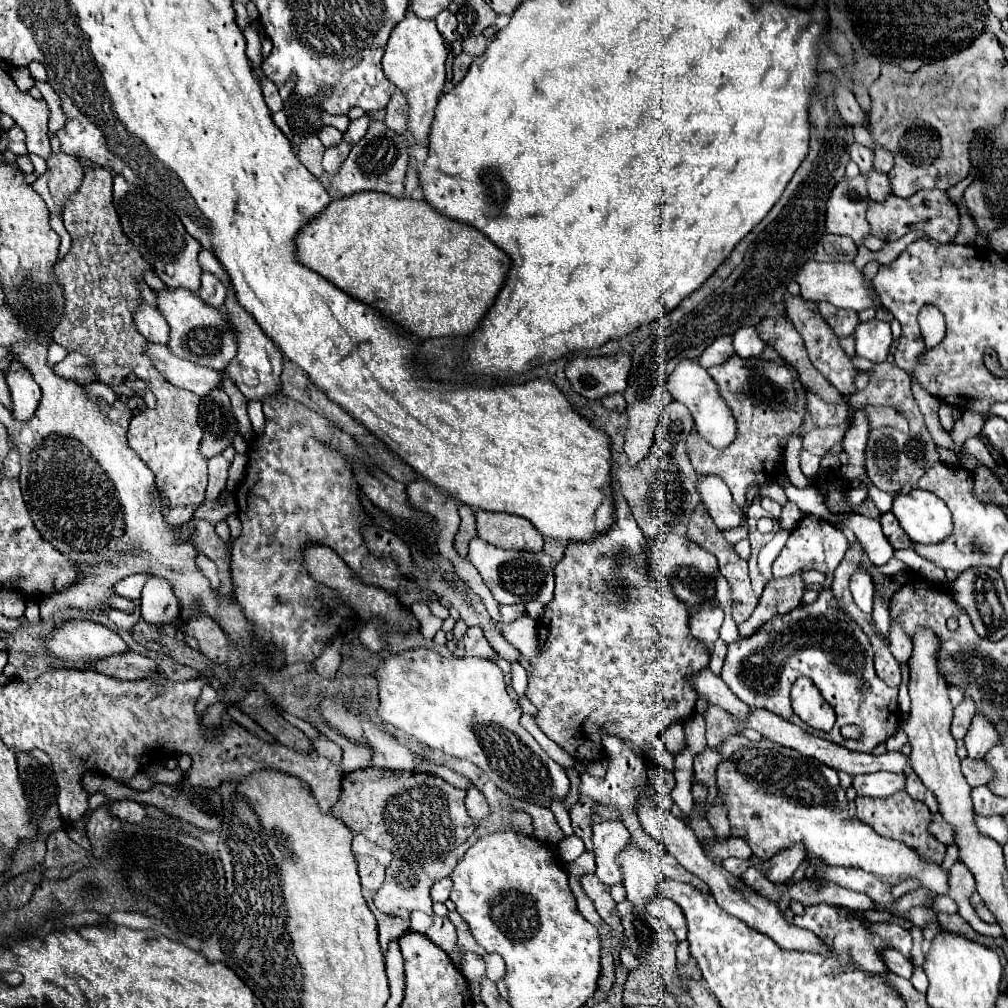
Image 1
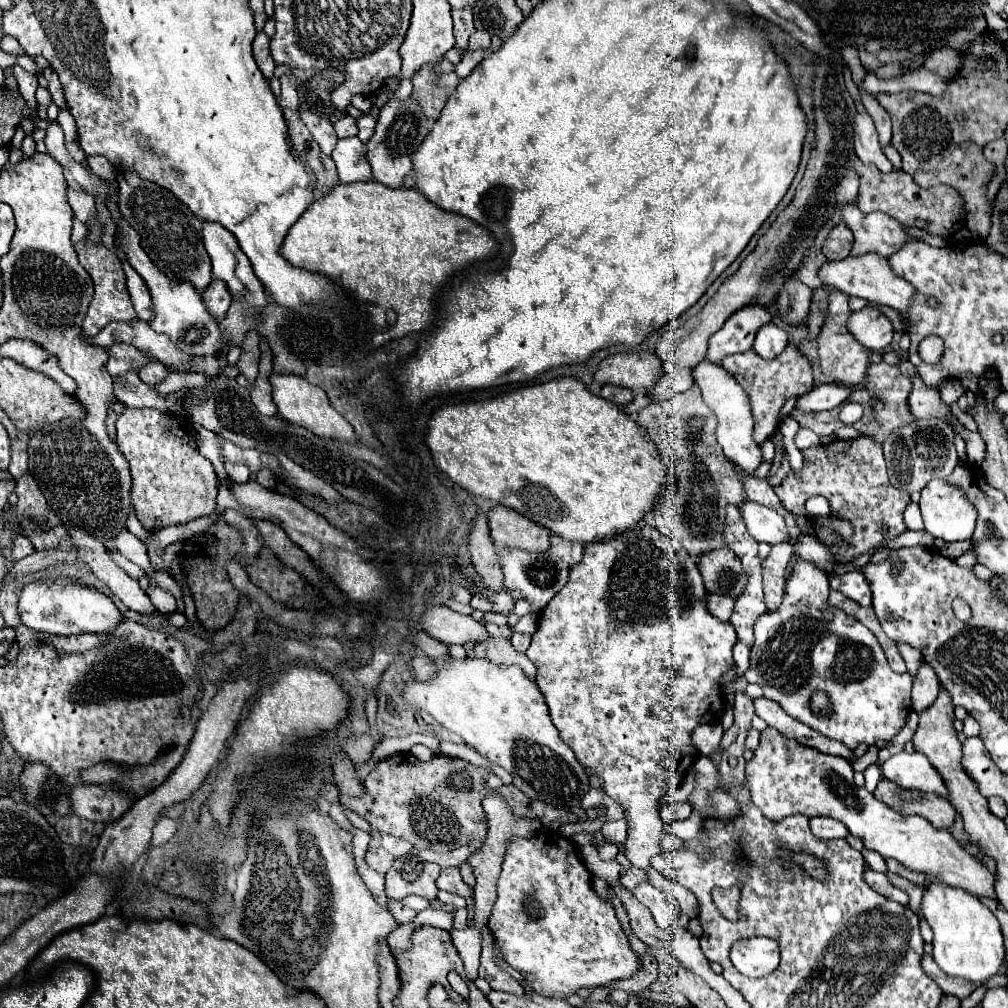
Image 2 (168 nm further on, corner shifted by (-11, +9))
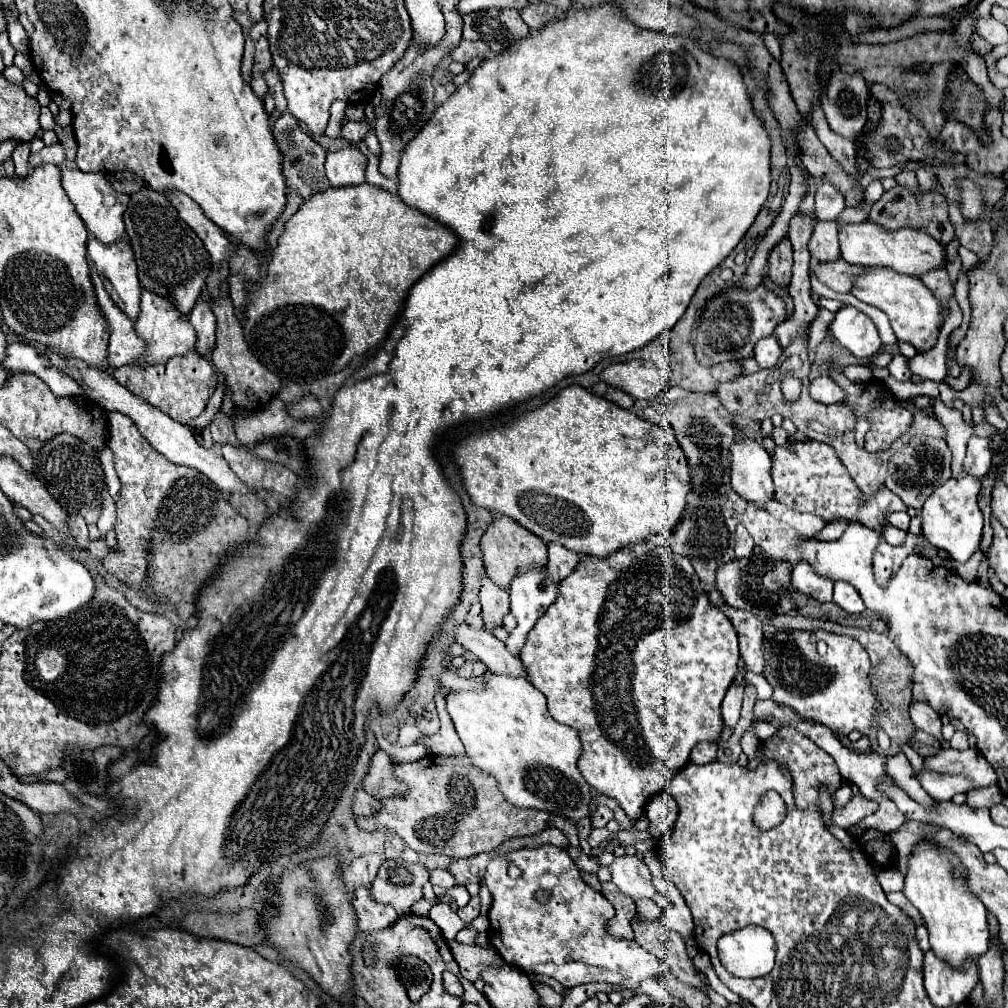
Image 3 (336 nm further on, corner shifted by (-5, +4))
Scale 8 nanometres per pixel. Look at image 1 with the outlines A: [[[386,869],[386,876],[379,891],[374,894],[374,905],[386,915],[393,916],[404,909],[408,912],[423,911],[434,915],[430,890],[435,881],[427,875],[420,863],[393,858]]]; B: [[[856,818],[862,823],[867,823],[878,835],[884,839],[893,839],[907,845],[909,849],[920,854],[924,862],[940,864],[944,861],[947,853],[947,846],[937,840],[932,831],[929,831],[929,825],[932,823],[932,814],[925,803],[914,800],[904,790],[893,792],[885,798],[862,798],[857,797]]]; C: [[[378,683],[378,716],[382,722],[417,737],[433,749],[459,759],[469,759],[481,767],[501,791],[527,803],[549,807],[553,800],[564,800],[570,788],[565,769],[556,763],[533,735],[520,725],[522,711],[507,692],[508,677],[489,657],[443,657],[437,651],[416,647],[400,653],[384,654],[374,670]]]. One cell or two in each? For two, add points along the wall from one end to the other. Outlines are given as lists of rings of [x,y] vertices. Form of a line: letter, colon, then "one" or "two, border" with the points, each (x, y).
A: one
B: one
C: one

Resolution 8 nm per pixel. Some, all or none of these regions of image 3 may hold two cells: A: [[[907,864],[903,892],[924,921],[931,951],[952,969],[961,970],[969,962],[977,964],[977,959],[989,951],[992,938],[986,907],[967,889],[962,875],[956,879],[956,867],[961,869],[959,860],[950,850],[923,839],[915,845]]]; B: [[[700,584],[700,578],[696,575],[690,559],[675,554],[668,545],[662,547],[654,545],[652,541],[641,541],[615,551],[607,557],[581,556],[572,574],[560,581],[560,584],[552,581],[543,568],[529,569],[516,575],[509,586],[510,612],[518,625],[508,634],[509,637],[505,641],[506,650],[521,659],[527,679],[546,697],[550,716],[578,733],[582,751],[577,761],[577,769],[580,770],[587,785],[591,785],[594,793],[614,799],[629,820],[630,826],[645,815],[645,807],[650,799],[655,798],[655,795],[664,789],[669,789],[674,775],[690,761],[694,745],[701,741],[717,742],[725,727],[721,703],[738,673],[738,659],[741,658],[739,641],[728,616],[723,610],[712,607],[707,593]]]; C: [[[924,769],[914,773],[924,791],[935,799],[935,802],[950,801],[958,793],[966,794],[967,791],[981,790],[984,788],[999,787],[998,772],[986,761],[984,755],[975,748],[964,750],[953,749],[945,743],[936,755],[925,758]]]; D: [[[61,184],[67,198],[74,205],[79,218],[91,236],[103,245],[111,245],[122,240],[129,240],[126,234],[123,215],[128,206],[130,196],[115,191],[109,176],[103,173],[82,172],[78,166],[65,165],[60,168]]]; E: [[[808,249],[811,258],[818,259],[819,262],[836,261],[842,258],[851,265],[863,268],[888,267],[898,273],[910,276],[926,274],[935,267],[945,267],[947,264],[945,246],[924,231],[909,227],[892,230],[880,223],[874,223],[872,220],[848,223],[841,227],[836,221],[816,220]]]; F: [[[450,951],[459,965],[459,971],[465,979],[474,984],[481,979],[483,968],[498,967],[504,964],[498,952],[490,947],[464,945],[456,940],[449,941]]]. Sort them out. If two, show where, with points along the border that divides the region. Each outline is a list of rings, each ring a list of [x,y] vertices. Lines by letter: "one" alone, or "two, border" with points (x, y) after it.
A: one
B: two, border (559, 584), (555, 600), (528, 631), (525, 643), (519, 651), (519, 656)
C: two, border (924, 769), (950, 774), (962, 774), (972, 784), (973, 789)
D: one
E: two, border (840, 227), (838, 229), (838, 241), (841, 257)
F: one

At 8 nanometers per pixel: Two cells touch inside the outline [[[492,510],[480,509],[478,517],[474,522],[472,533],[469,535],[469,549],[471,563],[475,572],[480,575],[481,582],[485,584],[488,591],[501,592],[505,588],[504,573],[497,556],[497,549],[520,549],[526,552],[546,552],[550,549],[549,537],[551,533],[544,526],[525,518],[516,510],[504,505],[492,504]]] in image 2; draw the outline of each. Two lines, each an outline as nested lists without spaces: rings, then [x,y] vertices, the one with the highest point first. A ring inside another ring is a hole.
[[[492,504],[486,510],[490,539],[497,549],[520,549],[526,552],[546,552],[550,549],[551,533],[544,526],[525,518],[516,510]]]
[[[480,509],[469,535],[471,563],[488,591],[501,592],[505,588],[504,573],[497,556],[497,548],[490,539],[486,510]]]

